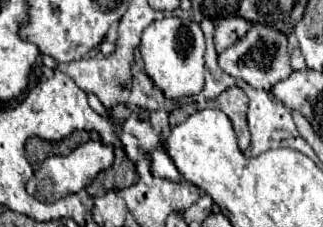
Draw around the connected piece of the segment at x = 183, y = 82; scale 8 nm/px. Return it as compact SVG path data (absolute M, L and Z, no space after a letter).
M164 17L150 23L140 39L140 55L144 63L144 73L154 81L154 85L164 93L168 101L182 97L192 97L204 89L204 51L206 41L200 25L192 19Z

